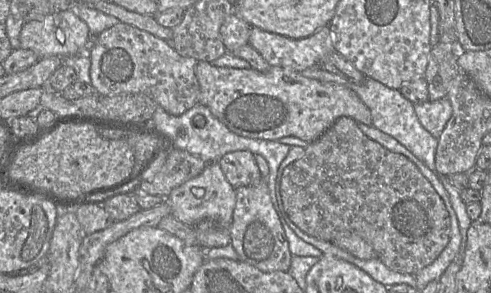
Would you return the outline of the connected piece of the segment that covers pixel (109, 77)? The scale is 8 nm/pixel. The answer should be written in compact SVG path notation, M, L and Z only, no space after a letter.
M120 22L94 37L89 57L91 84L100 95L144 93L174 116L199 103L200 86L195 73L198 61L180 55L168 41L147 31Z

